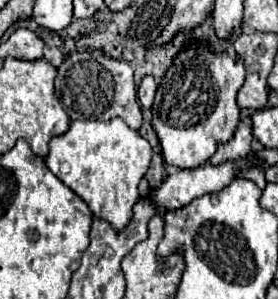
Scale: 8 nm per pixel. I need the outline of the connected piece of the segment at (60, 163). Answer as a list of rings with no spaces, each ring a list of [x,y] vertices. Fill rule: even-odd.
[[[118,117],[110,121],[72,121],[64,135],[50,141],[46,155],[48,169],[88,203],[96,219],[110,223],[118,231],[132,219],[132,207],[140,199],[138,183],[146,175],[150,161],[150,143]]]

